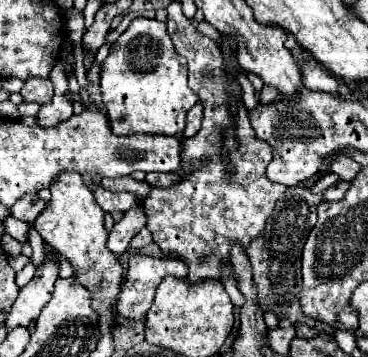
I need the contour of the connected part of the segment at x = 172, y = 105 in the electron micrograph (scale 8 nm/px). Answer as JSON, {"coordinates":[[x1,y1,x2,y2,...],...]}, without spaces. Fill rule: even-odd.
{"coordinates":[[137,17,111,45,101,71,101,95,115,135,161,133,179,137,187,111,199,101,187,85,187,63,177,55,165,23]]}

